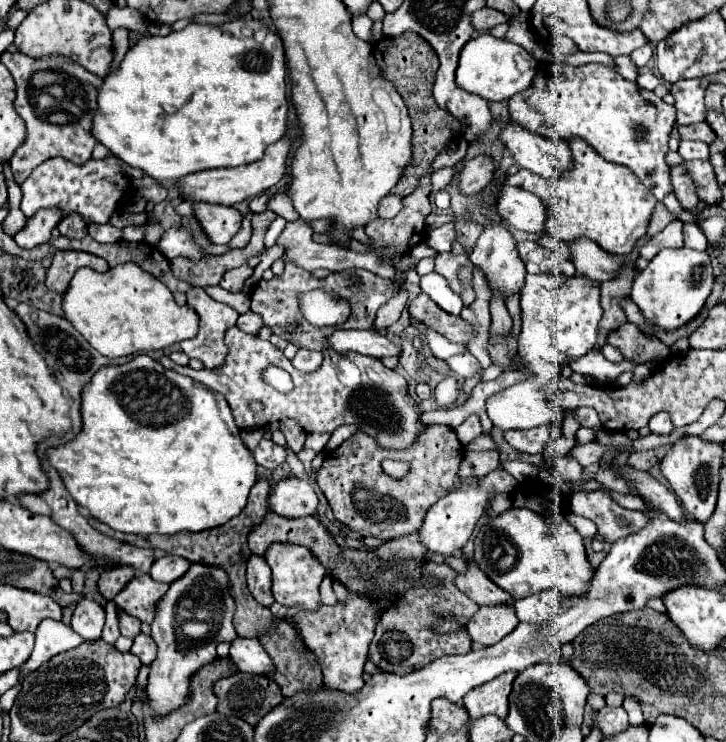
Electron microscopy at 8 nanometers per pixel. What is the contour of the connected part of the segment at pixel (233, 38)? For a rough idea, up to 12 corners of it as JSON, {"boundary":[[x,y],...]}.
{"boundary":[[143,36],[91,134],[155,180],[287,132],[283,42]]}

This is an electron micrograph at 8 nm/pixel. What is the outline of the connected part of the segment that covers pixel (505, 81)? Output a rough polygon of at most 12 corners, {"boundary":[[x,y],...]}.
{"boundary":[[491,34],[461,50],[457,86],[489,102],[527,90],[537,60]]}

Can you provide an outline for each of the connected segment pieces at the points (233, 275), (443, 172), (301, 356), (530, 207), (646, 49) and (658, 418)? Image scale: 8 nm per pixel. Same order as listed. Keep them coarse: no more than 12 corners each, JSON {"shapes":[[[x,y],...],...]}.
{"shapes":[[[247,264],[229,270],[219,282],[227,292],[243,292],[253,274]],[[441,168],[435,172],[435,192],[451,182],[455,168]],[[301,348],[293,358],[293,366],[311,372],[323,362],[321,352]],[[505,184],[497,212],[523,232],[545,232],[547,206]],[[643,46],[631,54],[631,62],[637,70],[651,60],[651,46]],[[659,412],[649,420],[653,434],[669,434],[673,422],[667,412]]]}

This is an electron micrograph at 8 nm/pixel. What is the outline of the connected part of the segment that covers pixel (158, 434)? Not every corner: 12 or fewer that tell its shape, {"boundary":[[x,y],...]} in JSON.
{"boundary":[[149,356],[49,450],[127,534],[239,516],[257,462],[219,392]]}

